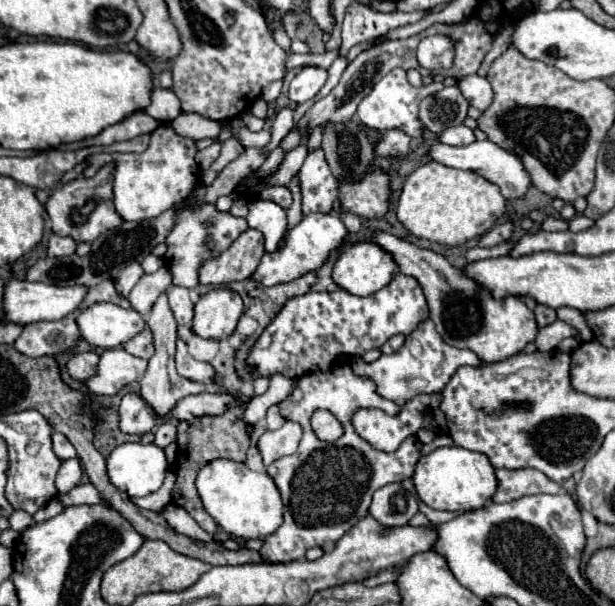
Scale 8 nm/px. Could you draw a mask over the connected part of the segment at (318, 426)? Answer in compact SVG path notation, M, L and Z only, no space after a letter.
M316 410L314 412L312 430L324 442L336 442L342 436L342 424L326 410Z

